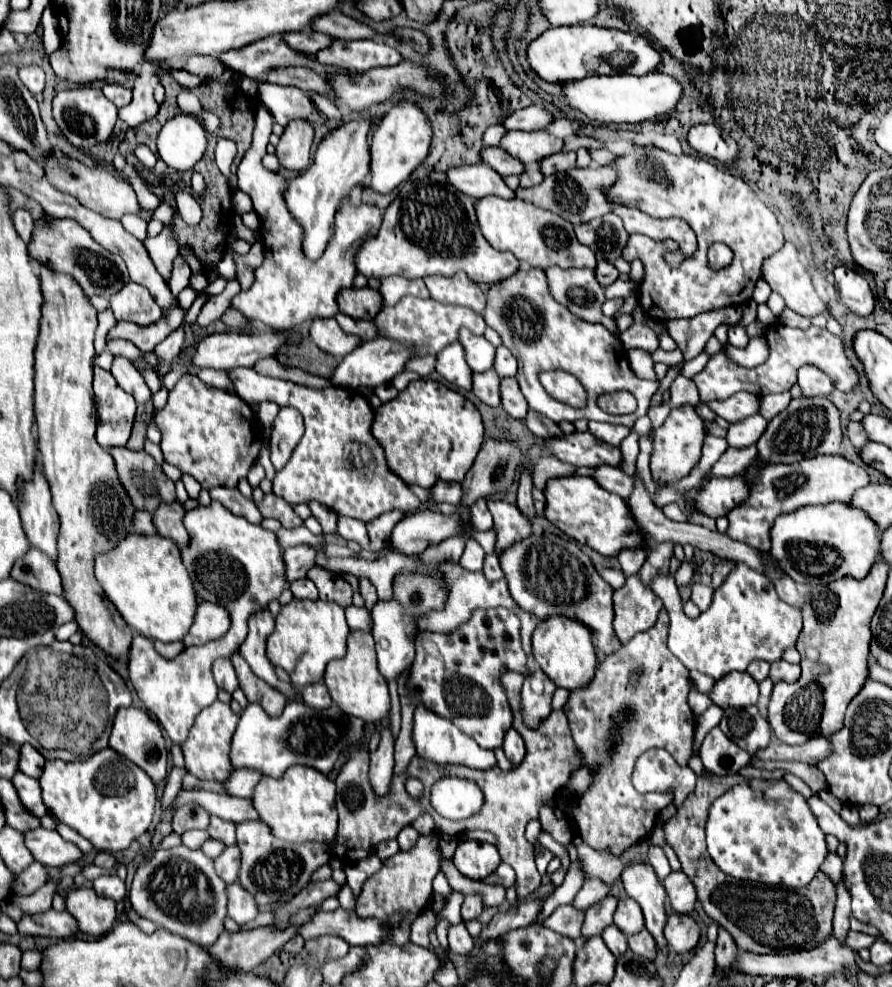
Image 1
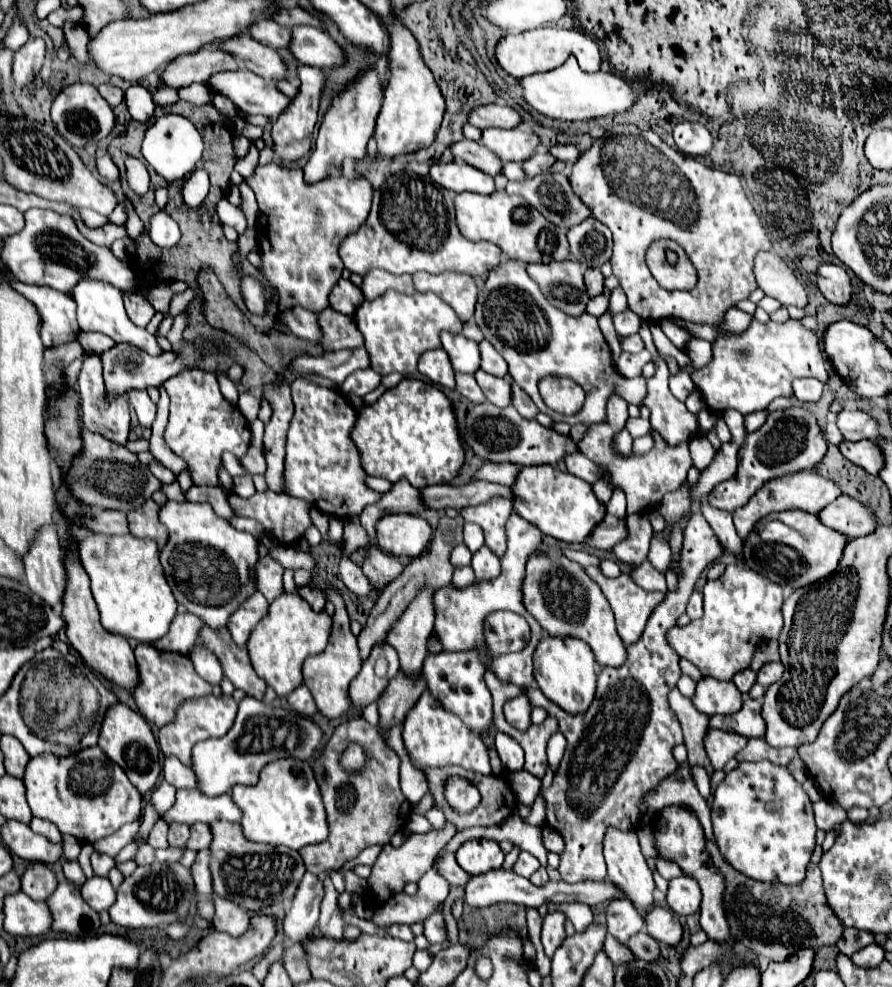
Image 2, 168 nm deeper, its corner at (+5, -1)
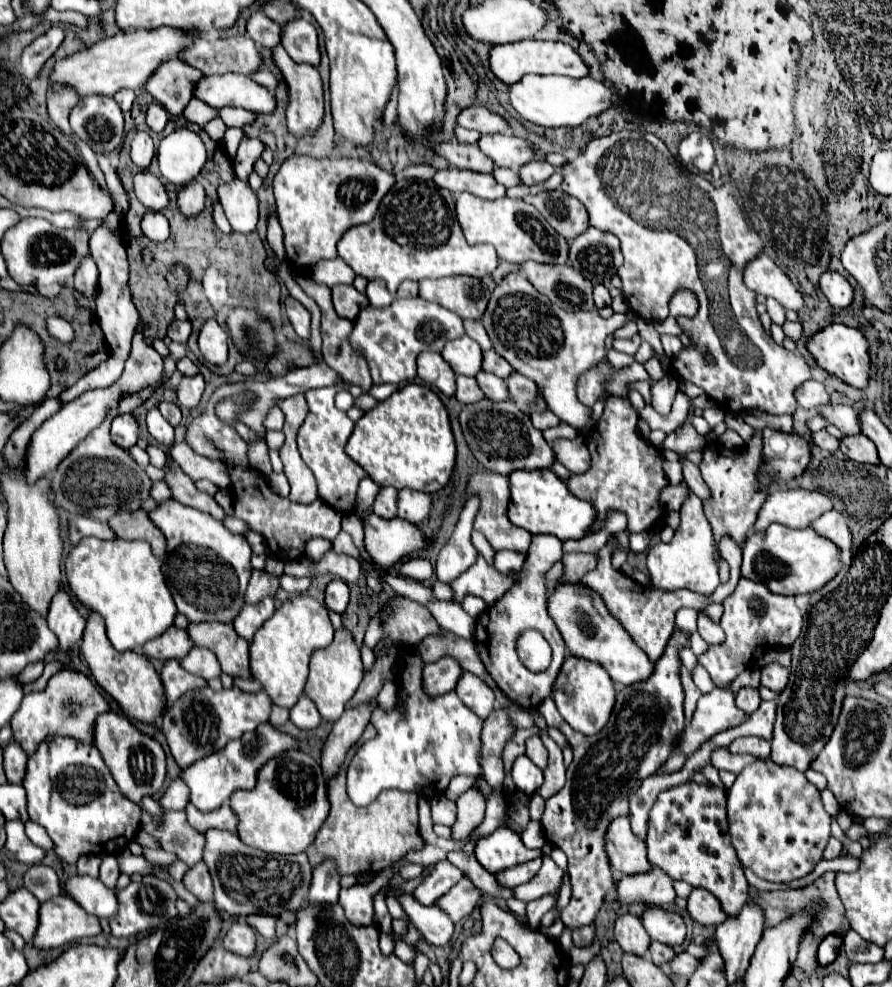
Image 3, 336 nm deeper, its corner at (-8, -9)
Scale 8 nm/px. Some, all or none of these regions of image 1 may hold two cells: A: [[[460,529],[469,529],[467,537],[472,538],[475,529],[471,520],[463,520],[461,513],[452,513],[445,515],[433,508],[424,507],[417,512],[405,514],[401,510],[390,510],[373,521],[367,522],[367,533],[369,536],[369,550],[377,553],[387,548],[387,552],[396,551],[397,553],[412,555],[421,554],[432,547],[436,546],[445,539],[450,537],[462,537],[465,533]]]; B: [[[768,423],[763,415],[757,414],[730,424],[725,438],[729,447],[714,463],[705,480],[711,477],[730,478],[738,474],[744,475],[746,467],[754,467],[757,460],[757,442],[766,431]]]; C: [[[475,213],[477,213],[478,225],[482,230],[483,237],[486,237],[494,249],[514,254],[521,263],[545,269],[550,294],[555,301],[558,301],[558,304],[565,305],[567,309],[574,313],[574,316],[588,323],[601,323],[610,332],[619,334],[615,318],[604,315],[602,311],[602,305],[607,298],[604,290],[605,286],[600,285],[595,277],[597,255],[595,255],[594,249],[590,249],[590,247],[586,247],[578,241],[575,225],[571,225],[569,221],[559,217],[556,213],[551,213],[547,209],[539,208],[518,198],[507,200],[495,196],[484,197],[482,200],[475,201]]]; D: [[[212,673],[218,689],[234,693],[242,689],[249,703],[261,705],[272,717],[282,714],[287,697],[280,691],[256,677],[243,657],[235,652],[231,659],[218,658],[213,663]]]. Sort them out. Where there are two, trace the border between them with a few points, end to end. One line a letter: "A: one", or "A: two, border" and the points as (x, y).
A: two, border (404, 513), (391, 529), (389, 540), (386, 544), (387, 547)
B: two, border (756, 444), (752, 443), (746, 447), (729, 447)
C: two, border (545, 269), (551, 265), (557, 265), (562, 268), (586, 266), (594, 269)
D: two, border (230, 659), (237, 674), (239, 687)

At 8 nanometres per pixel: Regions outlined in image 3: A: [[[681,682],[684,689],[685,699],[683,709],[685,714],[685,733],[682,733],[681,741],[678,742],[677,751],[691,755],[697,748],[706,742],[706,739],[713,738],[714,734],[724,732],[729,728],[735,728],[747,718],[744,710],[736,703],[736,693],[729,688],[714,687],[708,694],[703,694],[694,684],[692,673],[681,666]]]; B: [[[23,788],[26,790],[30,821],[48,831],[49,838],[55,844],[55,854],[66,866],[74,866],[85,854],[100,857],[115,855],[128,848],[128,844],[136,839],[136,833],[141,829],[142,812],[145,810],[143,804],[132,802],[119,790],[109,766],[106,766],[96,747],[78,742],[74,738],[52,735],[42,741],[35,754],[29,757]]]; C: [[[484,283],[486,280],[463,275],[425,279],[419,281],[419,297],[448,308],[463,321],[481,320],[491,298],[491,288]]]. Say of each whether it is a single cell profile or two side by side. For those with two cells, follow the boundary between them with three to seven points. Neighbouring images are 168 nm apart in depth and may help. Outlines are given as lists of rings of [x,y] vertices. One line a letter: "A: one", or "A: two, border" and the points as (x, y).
A: two, border (702, 695), (697, 700), (690, 721), (687, 723)
B: one
C: one

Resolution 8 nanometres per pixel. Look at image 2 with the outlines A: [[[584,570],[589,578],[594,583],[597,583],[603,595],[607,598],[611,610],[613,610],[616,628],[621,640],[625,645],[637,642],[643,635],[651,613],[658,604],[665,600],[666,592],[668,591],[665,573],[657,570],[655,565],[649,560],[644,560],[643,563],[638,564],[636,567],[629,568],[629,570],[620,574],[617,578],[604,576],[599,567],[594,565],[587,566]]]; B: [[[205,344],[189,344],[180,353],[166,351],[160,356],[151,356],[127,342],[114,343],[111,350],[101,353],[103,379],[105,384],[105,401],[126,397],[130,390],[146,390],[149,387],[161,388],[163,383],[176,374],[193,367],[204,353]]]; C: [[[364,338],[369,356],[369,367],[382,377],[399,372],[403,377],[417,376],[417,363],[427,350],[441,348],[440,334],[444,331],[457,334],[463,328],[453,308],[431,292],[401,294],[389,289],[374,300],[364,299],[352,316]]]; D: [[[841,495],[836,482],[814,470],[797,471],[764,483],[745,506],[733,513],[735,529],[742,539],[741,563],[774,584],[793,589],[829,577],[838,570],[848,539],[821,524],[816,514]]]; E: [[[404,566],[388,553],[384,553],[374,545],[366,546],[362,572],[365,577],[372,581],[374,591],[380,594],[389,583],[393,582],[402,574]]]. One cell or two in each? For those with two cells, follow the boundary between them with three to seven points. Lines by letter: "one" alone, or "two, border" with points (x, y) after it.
A: two, border (627, 571), (628, 575), (641, 588), (660, 590), (665, 593)
B: one
C: one
D: two, border (815, 515), (801, 509), (772, 512), (762, 517), (748, 535), (742, 539)
E: one

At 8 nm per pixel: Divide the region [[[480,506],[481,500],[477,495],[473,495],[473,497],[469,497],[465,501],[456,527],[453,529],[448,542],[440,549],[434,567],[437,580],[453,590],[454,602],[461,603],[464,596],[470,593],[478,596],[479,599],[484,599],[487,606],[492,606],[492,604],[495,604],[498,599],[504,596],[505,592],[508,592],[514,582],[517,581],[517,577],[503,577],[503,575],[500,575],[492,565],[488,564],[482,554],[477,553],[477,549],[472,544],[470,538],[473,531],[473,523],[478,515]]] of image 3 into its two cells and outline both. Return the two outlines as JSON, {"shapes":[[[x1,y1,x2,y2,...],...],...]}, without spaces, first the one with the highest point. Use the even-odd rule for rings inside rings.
{"shapes":[[[473,495,465,501,465,505,459,515,456,527,444,547,440,549,438,559,435,562,435,574,437,580,450,585,455,578,461,576,463,571,474,565,477,558,477,549,471,542,473,523,481,506,479,496]],[[477,553,474,565,455,578,449,587,453,590,454,602,463,601,468,593,484,599,487,606,492,606,517,581,517,577,503,577,492,565,488,564,482,554]]]}

